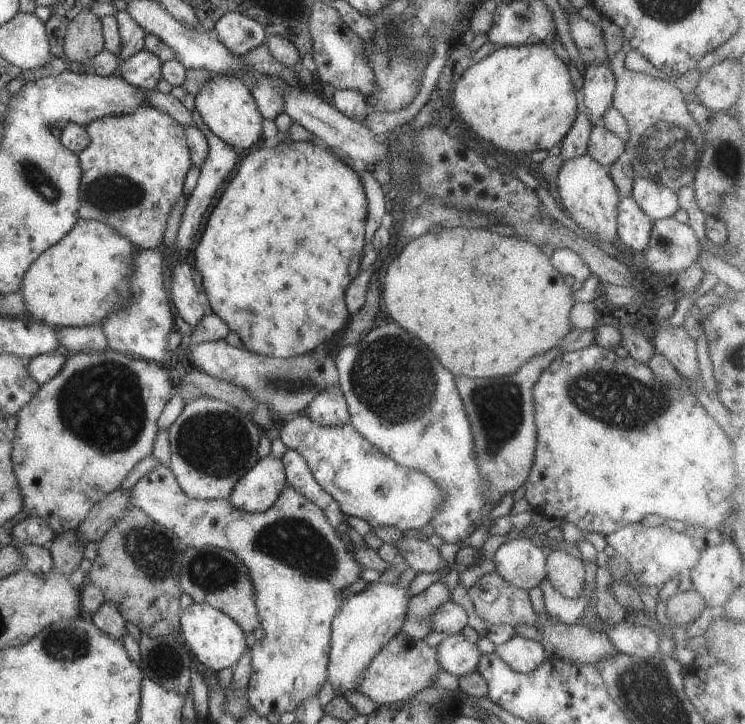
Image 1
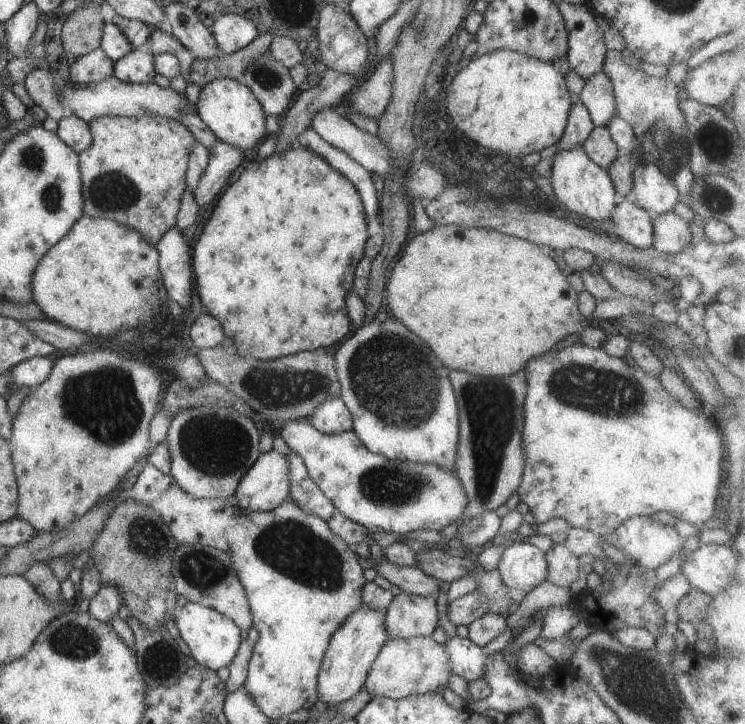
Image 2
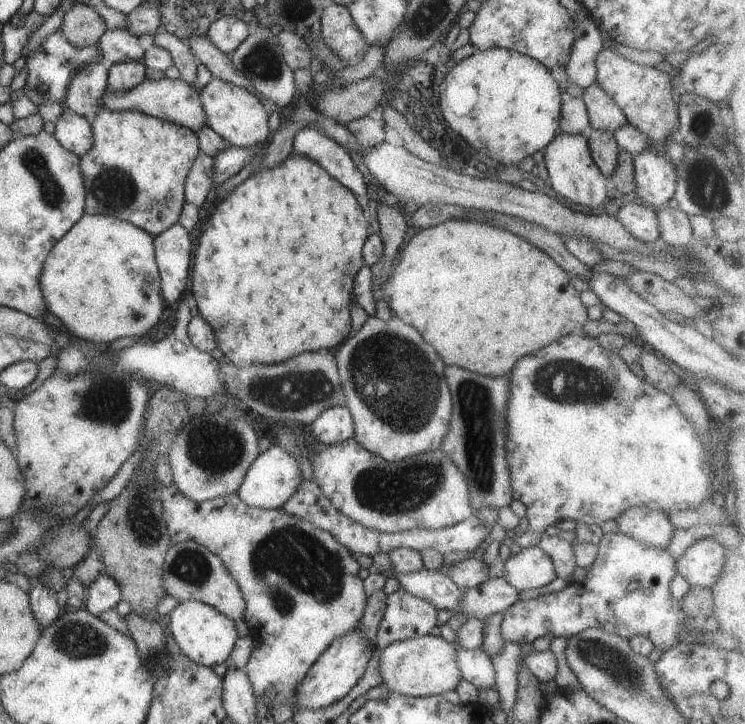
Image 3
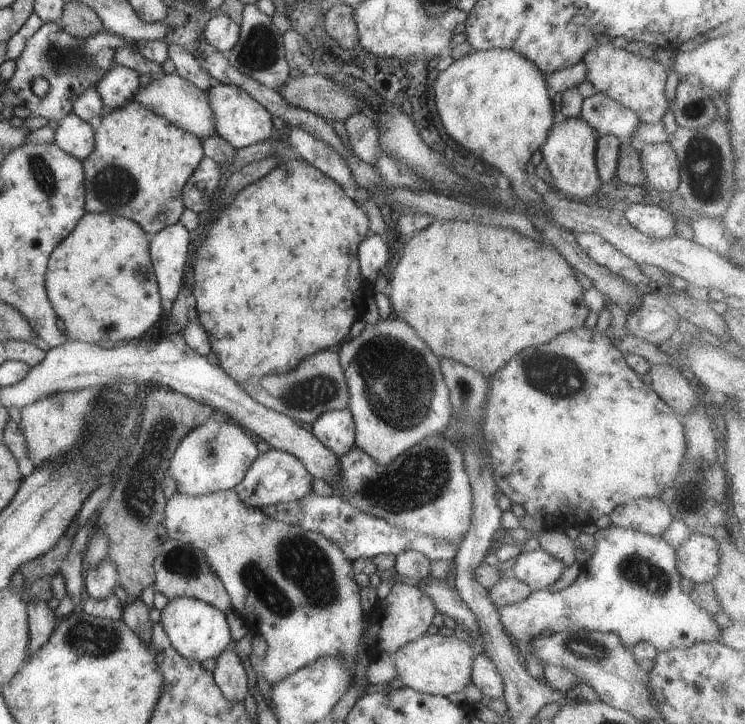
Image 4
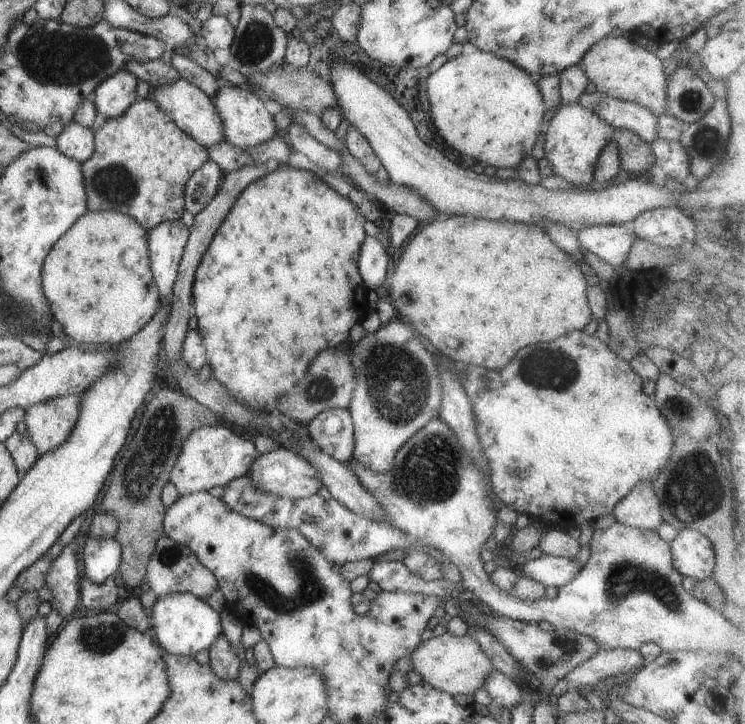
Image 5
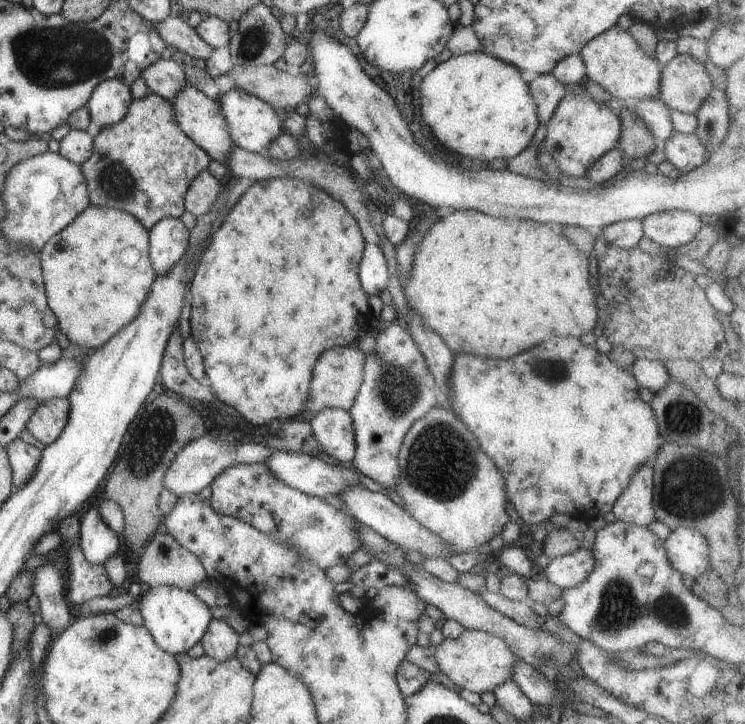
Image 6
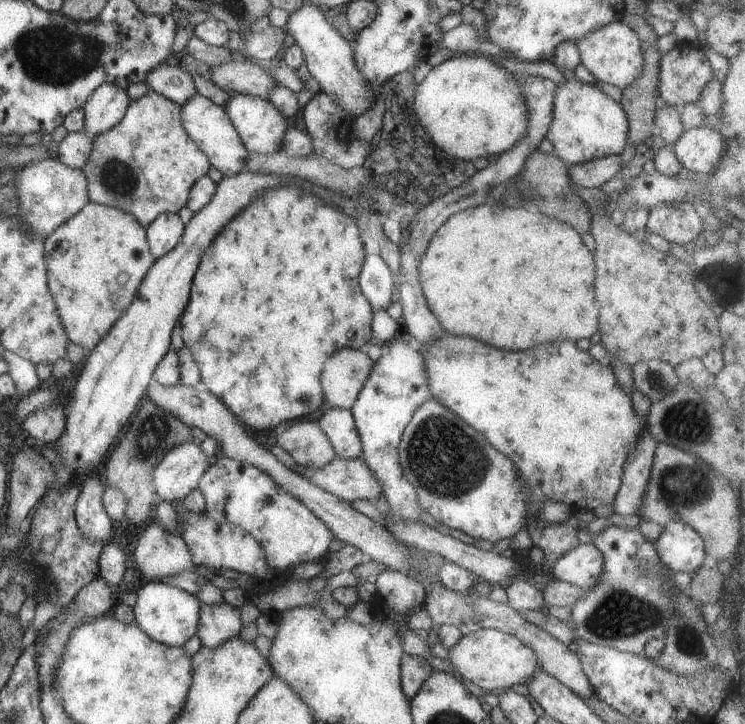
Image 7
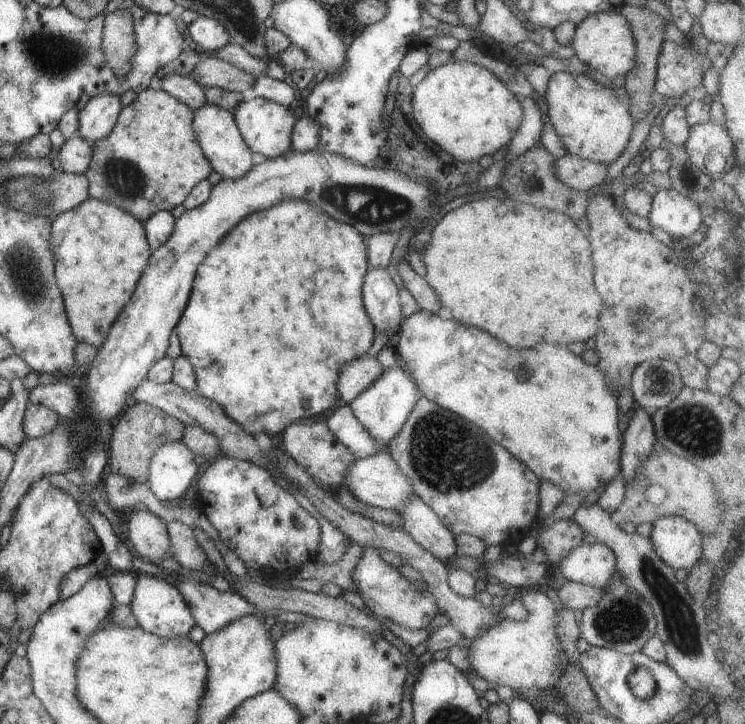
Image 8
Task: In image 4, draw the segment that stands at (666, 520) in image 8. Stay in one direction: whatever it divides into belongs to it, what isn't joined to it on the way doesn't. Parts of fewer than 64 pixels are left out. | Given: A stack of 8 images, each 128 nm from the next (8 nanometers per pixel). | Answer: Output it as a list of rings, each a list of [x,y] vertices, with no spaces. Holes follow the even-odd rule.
[[[694,532],[687,542],[675,550],[678,573],[695,584],[715,583],[721,572],[720,549],[714,538]]]

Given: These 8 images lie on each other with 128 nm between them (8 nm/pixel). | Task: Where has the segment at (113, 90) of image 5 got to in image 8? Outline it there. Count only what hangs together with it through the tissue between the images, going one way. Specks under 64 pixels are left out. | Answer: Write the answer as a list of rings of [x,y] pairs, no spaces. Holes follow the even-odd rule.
[[[110,93],[95,96],[78,112],[76,134],[93,146],[95,142],[110,134],[122,108],[122,102],[118,95]]]

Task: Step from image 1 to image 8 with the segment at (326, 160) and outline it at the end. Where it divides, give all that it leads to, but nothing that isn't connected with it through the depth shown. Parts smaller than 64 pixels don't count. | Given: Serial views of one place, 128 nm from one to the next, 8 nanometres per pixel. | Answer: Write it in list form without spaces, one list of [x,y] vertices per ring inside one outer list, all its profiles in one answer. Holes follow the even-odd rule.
[[[282,200],[262,212],[255,212],[241,220],[214,248],[211,248],[198,266],[193,289],[174,332],[178,335],[181,355],[188,358],[195,370],[197,393],[210,402],[222,406],[224,414],[242,426],[246,434],[261,440],[281,434],[288,424],[310,421],[314,416],[338,404],[338,374],[354,358],[360,358],[374,344],[376,330],[363,304],[362,282],[368,272],[366,246],[363,236],[353,226],[338,222],[322,212],[321,208],[303,200]]]

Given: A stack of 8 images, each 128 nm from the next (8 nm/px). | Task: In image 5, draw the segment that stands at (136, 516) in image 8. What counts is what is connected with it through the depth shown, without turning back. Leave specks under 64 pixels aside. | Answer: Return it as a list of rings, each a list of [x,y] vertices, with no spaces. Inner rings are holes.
[[[166,535],[159,538],[156,546],[154,546],[154,552],[150,556],[150,562],[148,562],[143,582],[148,584],[149,590],[152,590],[157,597],[180,592],[190,593],[196,596],[196,598],[203,599],[208,598],[212,592],[219,590],[218,580],[196,558],[196,555],[189,548],[180,546],[180,544],[174,542],[174,540],[168,538]]]

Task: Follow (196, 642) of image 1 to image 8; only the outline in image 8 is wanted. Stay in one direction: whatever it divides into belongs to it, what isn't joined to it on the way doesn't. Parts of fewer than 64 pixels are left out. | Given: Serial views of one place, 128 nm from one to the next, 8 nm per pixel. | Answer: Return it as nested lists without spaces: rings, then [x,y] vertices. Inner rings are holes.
[[[137,573],[134,596],[129,605],[136,622],[146,632],[162,638],[174,638],[174,636],[188,634],[196,624],[192,611],[186,604],[186,600],[182,598],[182,594],[162,576],[156,577],[146,573]]]

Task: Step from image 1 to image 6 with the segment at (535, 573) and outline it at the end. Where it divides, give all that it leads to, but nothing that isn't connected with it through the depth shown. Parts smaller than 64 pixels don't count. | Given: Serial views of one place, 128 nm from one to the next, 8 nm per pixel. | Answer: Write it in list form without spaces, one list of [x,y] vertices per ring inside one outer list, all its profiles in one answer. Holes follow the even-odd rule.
[[[583,546],[572,552],[572,554],[553,558],[552,562],[538,576],[546,577],[552,584],[560,586],[562,589],[571,589],[582,584],[592,574],[596,566],[592,550]]]

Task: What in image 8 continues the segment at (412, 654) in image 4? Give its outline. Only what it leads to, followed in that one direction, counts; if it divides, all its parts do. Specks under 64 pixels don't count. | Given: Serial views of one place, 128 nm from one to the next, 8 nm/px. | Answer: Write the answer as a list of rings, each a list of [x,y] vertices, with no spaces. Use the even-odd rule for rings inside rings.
[[[537,589],[522,590],[515,599],[522,599],[528,612],[525,620],[503,619],[481,632],[468,645],[468,666],[474,674],[488,680],[490,685],[508,686],[517,692],[530,688],[553,689],[558,686],[565,662],[558,638],[558,610],[546,593]]]

